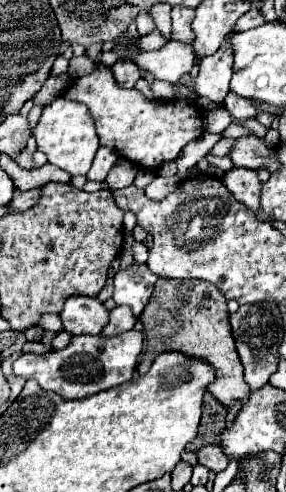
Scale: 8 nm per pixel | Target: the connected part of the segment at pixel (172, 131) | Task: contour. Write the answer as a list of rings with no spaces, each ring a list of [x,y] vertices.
[[[99,64],[91,74],[73,80],[63,96],[81,102],[91,110],[101,146],[113,148],[117,154],[141,168],[157,170],[163,162],[175,160],[191,140],[203,134],[203,118],[193,102],[175,100],[161,104],[147,100],[135,88],[125,90],[117,86],[111,68],[105,64]]]

